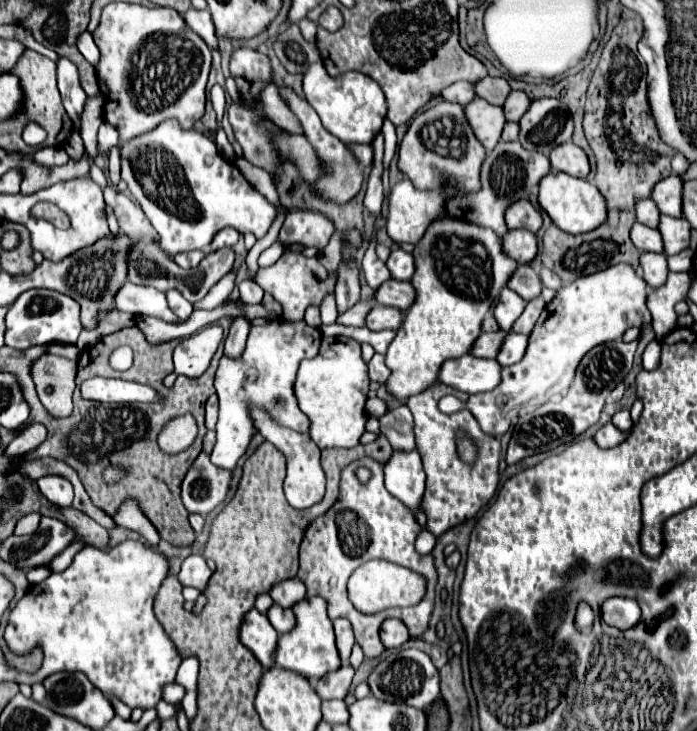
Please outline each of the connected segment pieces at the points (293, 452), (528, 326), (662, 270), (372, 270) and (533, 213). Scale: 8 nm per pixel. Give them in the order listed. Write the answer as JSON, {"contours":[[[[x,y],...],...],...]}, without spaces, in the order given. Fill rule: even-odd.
{"contours":[[[[249,407],[251,409],[251,417],[255,419],[255,427],[259,429],[259,433],[273,443],[287,459],[287,477],[285,477],[285,497],[287,501],[295,507],[295,509],[307,509],[315,503],[319,503],[325,495],[325,473],[321,469],[319,457],[321,457],[321,449],[309,439],[309,435],[285,429],[277,423],[273,423],[265,411],[257,409],[257,407]]],[[[541,297],[529,301],[515,325],[513,332],[529,335],[538,321],[546,303]]],[[[643,253],[641,255],[641,267],[643,267],[643,279],[647,281],[649,287],[657,289],[657,287],[665,285],[667,275],[669,275],[669,267],[667,267],[667,257],[665,255]]],[[[374,227],[369,249],[367,249],[365,257],[363,257],[363,275],[365,275],[367,283],[371,285],[371,289],[379,289],[381,283],[385,283],[387,279],[391,279],[389,269],[387,269],[385,263],[375,255],[375,246],[377,245],[376,232],[377,229]]],[[[521,199],[521,201],[513,203],[513,207],[509,207],[509,211],[505,213],[505,221],[507,221],[509,229],[523,227],[523,229],[537,233],[543,225],[543,215],[527,199]]]]}

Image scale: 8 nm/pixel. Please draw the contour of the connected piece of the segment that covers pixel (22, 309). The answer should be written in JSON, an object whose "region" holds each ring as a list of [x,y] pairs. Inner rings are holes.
{"region":[[[29,289],[25,291],[17,303],[13,303],[7,311],[7,333],[5,333],[5,345],[15,349],[29,349],[35,345],[47,345],[47,343],[69,343],[73,345],[81,333],[81,321],[79,321],[79,303],[75,299],[49,291],[49,289]]]}

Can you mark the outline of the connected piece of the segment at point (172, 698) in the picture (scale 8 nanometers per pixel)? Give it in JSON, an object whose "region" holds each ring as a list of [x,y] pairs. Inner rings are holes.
{"region":[[[177,683],[165,687],[165,701],[167,701],[167,703],[177,705],[177,703],[183,701],[183,697],[185,697],[185,687],[181,687],[181,685],[177,685]]]}

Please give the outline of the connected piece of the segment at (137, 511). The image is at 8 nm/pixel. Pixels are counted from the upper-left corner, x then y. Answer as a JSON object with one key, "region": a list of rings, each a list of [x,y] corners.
{"region":[[[127,497],[121,507],[117,509],[117,513],[113,515],[113,521],[121,527],[127,527],[127,529],[133,529],[137,533],[141,533],[149,545],[157,545],[159,543],[159,533],[155,529],[155,525],[145,517],[141,505],[137,503],[137,499],[133,497]]]}

